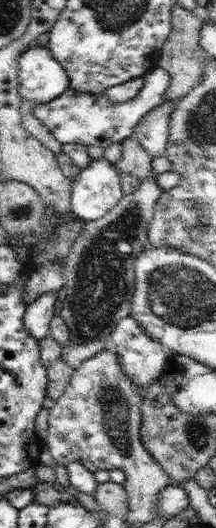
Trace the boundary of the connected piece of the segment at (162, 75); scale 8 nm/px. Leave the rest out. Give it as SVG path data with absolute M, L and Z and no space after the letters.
M158 66L151 69L144 78L144 85L135 98L124 103L114 103L104 93L90 94L68 88L56 99L45 104L33 104L32 113L50 133L62 144L80 143L84 146L99 145L106 148L112 143L122 143L134 134L134 129L144 115L158 107L166 96L170 73Z

